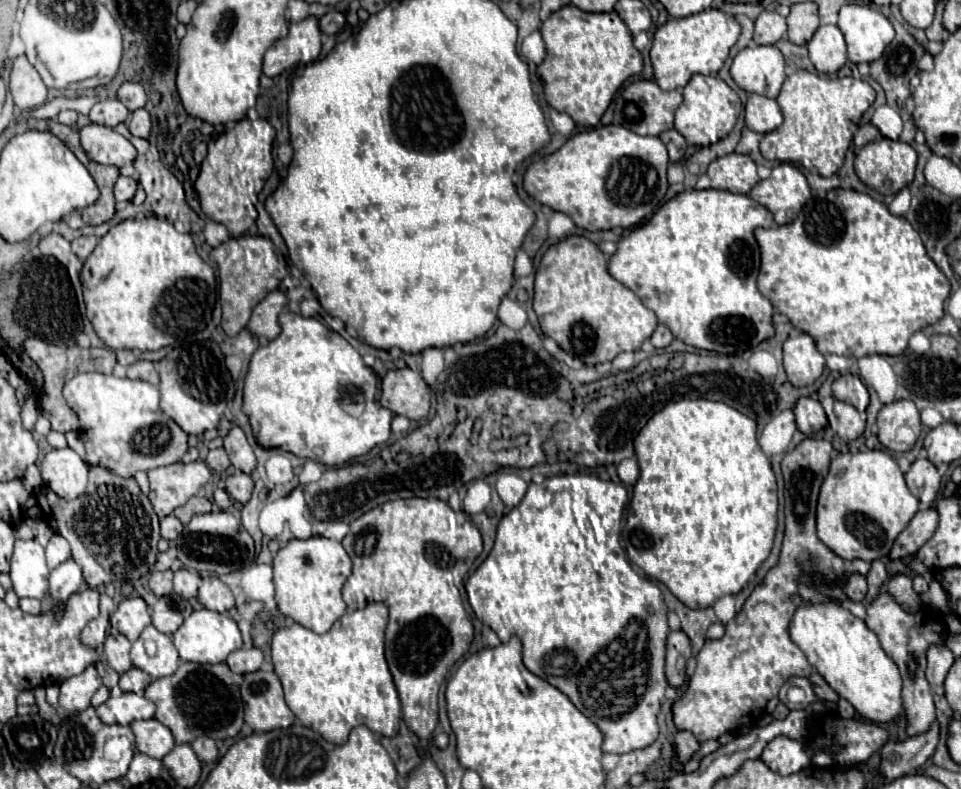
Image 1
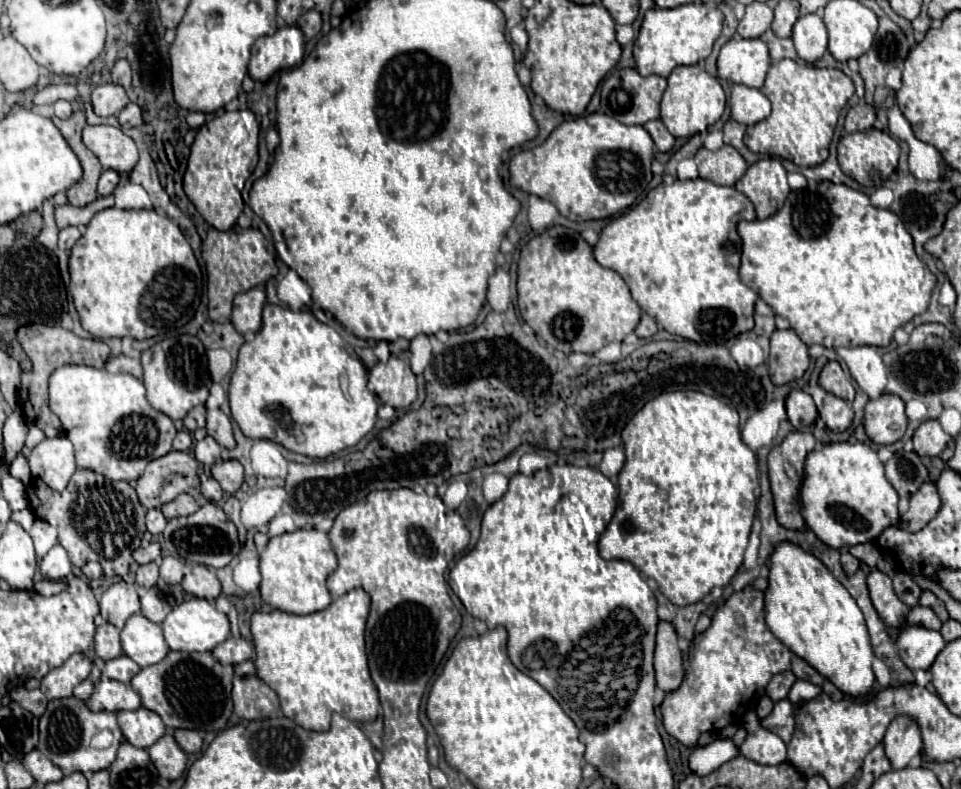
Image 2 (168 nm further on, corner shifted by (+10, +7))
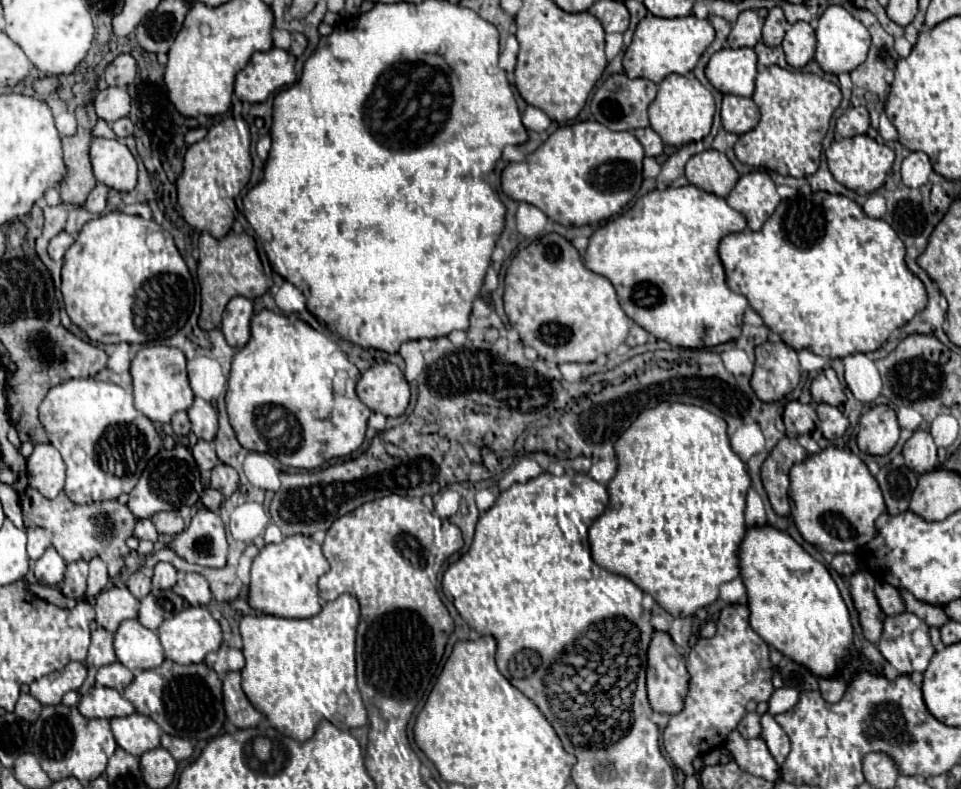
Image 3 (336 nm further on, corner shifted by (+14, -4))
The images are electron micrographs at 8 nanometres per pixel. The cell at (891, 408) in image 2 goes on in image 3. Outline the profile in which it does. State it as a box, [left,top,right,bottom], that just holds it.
[856,405,900,455]

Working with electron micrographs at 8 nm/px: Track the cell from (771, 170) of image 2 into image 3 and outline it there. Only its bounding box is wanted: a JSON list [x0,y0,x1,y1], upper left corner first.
[726,171,780,231]

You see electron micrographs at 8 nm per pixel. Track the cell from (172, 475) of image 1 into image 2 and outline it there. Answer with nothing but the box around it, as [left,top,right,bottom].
[136,450,198,508]

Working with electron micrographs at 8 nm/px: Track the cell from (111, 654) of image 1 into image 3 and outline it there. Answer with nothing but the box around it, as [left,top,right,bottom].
[86,627,116,669]

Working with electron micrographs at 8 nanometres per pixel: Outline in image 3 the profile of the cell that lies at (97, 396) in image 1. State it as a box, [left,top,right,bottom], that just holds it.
[40,379,162,503]

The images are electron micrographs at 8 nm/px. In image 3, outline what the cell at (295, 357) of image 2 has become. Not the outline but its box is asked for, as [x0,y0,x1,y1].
[226,309,372,469]

